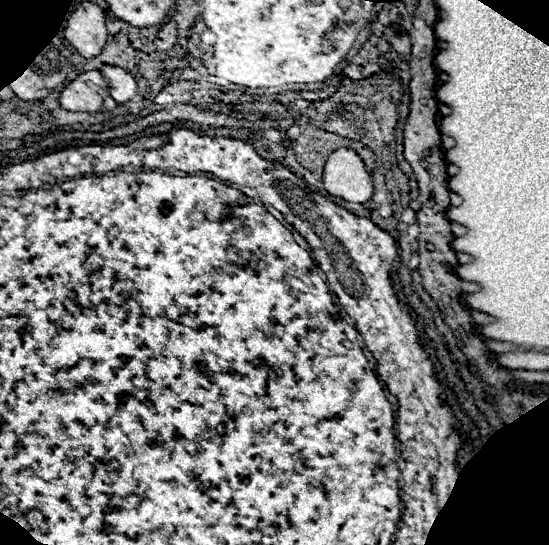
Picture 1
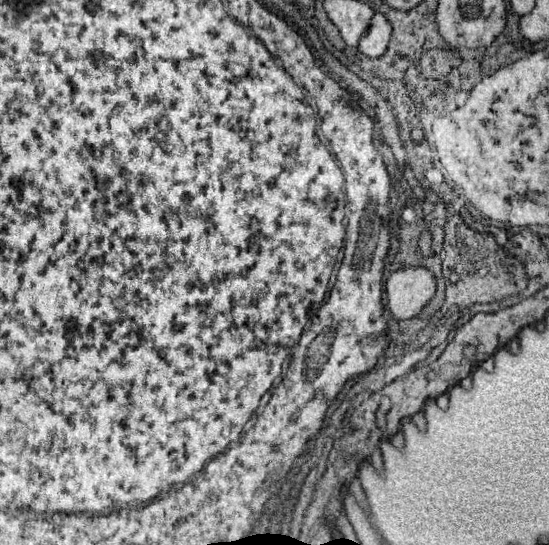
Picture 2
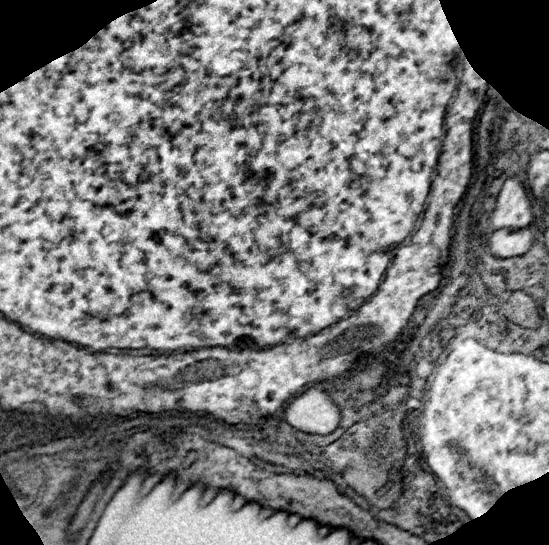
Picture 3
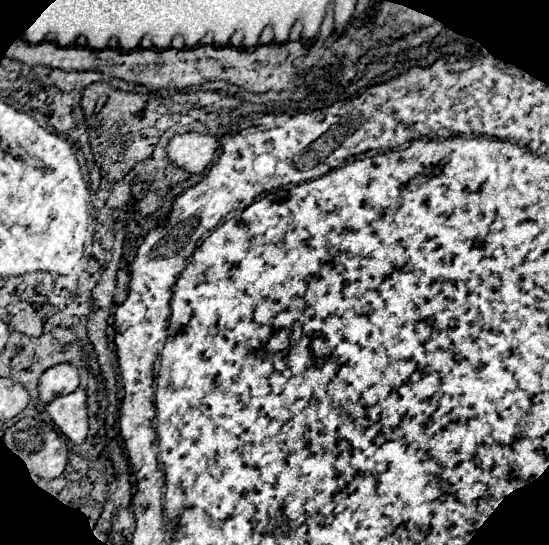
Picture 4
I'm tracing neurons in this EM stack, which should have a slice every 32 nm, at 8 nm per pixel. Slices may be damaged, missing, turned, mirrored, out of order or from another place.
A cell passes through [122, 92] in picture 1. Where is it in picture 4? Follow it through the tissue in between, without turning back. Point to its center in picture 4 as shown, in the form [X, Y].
[63, 378]

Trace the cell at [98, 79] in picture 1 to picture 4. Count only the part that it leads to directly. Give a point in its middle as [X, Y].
[68, 411]

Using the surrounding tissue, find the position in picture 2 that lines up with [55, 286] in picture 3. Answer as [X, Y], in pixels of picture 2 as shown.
[162, 437]

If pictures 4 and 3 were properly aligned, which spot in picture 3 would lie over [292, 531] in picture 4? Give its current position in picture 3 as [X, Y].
[343, 22]

